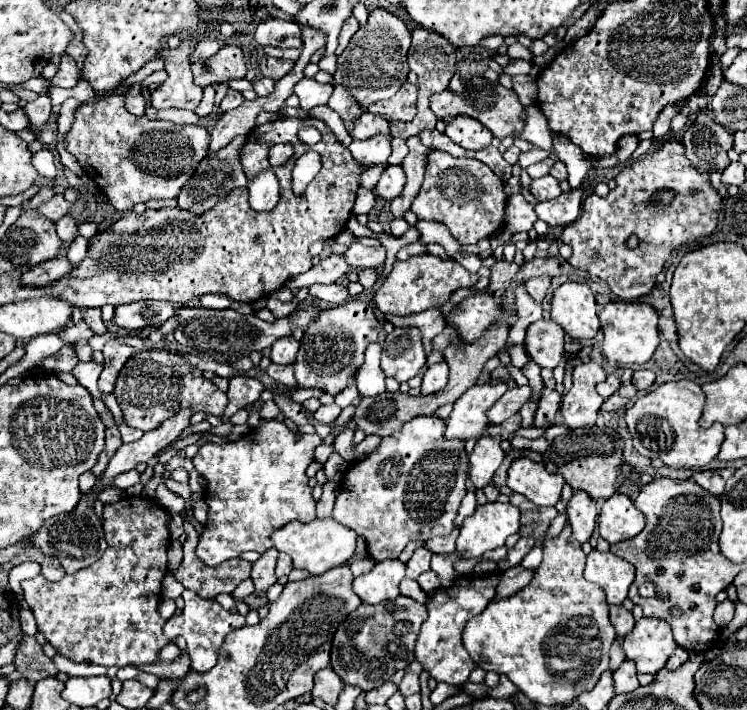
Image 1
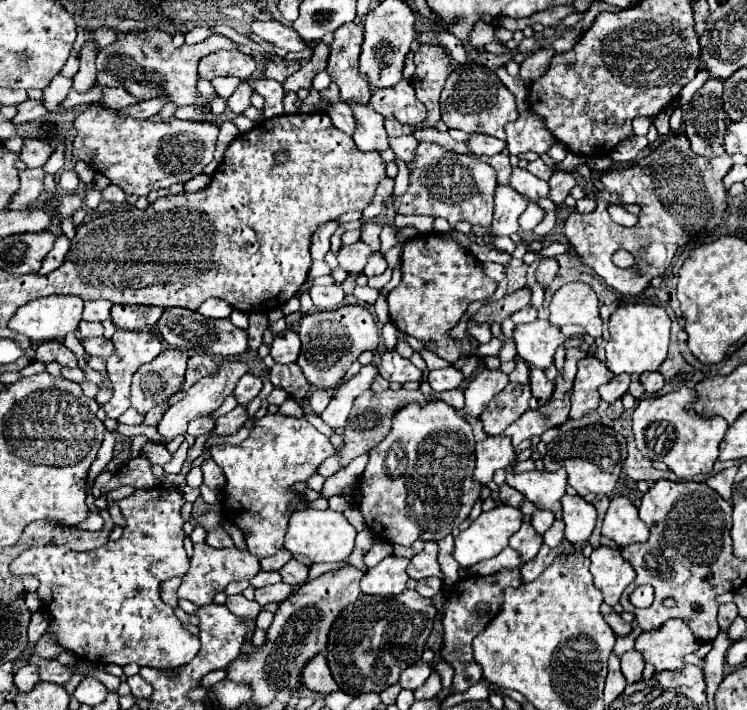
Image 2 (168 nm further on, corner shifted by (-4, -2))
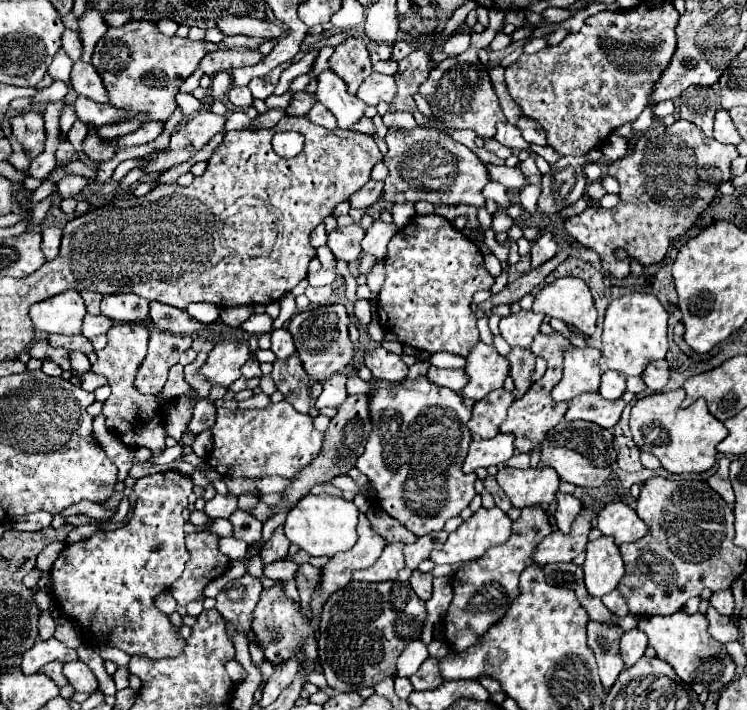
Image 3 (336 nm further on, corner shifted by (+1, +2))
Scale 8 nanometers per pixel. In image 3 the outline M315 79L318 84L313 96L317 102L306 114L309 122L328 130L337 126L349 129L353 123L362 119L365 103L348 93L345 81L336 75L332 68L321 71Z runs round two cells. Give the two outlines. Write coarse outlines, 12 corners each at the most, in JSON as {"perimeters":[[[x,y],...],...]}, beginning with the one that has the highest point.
{"perimeters":[[[332,68],[321,71],[313,96],[338,128],[362,119],[365,103],[348,93]],[[314,106],[306,114],[309,122],[331,130],[337,127],[336,118],[321,106]]]}

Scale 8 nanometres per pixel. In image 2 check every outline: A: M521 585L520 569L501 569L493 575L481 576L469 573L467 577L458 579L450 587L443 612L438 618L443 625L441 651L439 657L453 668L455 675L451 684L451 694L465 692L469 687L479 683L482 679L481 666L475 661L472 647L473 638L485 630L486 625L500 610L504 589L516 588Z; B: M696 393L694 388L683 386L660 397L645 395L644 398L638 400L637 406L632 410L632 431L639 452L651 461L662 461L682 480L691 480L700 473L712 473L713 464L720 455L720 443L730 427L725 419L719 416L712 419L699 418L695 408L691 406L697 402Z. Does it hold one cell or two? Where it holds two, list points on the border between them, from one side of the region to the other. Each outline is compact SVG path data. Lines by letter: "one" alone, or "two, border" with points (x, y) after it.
A: one
B: one

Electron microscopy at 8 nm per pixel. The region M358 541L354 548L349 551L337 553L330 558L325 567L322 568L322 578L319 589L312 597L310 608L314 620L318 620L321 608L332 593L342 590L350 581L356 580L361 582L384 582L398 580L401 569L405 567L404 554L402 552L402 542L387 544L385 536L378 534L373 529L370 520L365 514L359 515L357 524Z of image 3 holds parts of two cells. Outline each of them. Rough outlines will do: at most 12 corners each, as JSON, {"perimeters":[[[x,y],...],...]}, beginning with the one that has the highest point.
{"perimeters":[[[359,515],[358,541],[322,568],[310,608],[318,620],[332,593],[371,567],[386,547],[385,536]],[[402,542],[386,544],[371,567],[354,570],[352,580],[398,580],[405,567]]]}

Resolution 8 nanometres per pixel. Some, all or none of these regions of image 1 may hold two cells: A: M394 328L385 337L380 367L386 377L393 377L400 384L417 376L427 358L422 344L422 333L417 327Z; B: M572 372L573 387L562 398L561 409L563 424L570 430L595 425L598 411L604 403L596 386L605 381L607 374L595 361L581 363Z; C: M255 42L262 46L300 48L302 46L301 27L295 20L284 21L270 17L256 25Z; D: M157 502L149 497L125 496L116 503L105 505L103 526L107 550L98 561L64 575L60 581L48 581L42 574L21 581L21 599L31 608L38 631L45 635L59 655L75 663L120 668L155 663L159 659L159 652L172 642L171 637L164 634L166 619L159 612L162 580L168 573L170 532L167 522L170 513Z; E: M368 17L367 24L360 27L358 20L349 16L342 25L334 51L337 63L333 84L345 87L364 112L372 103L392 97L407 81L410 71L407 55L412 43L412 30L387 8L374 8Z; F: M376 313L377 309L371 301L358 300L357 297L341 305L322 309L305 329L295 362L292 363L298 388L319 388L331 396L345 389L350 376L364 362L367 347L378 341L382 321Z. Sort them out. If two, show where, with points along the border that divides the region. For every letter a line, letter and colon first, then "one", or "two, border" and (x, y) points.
A: one
B: one
C: one
D: one
E: two, border (360, 27), (352, 35), (343, 51), (337, 56)
F: one

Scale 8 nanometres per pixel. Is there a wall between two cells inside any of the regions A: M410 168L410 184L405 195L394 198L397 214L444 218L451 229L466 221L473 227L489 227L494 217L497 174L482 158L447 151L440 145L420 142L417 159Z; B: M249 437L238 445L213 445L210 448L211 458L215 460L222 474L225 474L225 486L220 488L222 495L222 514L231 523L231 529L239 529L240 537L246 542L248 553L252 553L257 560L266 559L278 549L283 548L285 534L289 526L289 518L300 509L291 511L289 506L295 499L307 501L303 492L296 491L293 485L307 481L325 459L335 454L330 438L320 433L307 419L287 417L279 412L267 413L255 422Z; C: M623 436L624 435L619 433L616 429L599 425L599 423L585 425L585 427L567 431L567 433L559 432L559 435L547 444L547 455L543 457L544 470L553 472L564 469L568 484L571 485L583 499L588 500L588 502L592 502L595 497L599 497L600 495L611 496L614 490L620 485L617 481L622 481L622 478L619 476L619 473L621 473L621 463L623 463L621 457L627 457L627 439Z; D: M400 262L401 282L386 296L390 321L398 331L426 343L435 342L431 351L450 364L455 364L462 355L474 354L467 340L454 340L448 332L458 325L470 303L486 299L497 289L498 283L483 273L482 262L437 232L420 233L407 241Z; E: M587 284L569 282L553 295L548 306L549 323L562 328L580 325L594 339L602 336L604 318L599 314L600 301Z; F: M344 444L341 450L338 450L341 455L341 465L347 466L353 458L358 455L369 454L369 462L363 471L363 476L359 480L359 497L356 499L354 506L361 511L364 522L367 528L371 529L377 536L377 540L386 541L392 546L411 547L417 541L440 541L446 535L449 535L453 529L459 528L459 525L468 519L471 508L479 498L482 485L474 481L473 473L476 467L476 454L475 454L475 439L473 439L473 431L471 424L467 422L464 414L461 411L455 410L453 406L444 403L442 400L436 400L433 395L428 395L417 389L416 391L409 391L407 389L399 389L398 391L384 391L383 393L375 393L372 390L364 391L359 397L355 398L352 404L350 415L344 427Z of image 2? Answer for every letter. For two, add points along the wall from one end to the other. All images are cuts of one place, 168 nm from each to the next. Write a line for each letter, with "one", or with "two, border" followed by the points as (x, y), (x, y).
A: one
B: one
C: one
D: one
E: one
F: two, border (435, 400), (423, 405), (411, 402), (403, 406), (392, 417), (388, 433), (368, 452)

